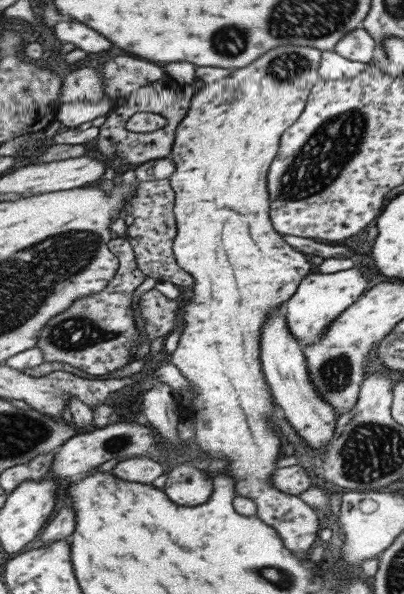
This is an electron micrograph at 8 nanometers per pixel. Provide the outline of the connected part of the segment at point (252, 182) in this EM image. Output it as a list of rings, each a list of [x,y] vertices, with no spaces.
[[[274,47],[272,51],[266,51],[264,55],[260,55],[256,61],[252,61],[246,67],[233,70],[226,77],[215,82],[205,84],[198,91],[190,93],[189,108],[186,115],[178,122],[174,132],[174,141],[170,152],[170,160],[175,165],[174,171],[169,175],[168,181],[174,192],[173,214],[175,217],[176,235],[173,239],[173,256],[178,267],[181,267],[186,273],[193,277],[192,297],[188,300],[181,300],[178,311],[177,321],[184,320],[182,332],[176,344],[175,350],[168,355],[168,360],[175,365],[179,372],[189,381],[188,406],[182,406],[183,399],[178,394],[173,395],[175,401],[175,409],[177,415],[182,419],[186,419],[194,423],[194,436],[190,438],[190,445],[194,451],[204,455],[209,460],[222,460],[228,462],[228,468],[222,473],[224,476],[230,476],[235,482],[233,483],[236,496],[251,499],[256,504],[255,517],[260,519],[268,527],[279,535],[283,546],[294,553],[304,553],[310,547],[317,543],[317,535],[319,530],[318,516],[314,510],[306,503],[302,502],[296,495],[288,495],[274,489],[269,483],[269,477],[275,470],[274,464],[278,461],[280,441],[274,433],[274,425],[272,425],[272,413],[274,411],[274,401],[270,397],[270,389],[265,382],[259,360],[259,339],[261,325],[265,317],[272,312],[282,309],[282,304],[289,299],[294,293],[298,282],[308,275],[314,267],[307,260],[308,256],[293,247],[290,247],[282,238],[281,234],[274,231],[268,215],[268,194],[266,189],[266,174],[271,161],[275,158],[278,149],[278,141],[280,135],[289,126],[297,120],[300,112],[305,106],[311,87],[319,80],[317,67],[321,51],[312,47]]]

